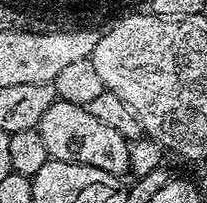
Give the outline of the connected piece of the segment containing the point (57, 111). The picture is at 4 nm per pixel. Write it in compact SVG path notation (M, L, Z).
M56 99L41 115L37 128L50 160L97 167L117 178L122 178L131 168L131 146L127 138L113 127L98 121L94 115L89 115L86 105Z

